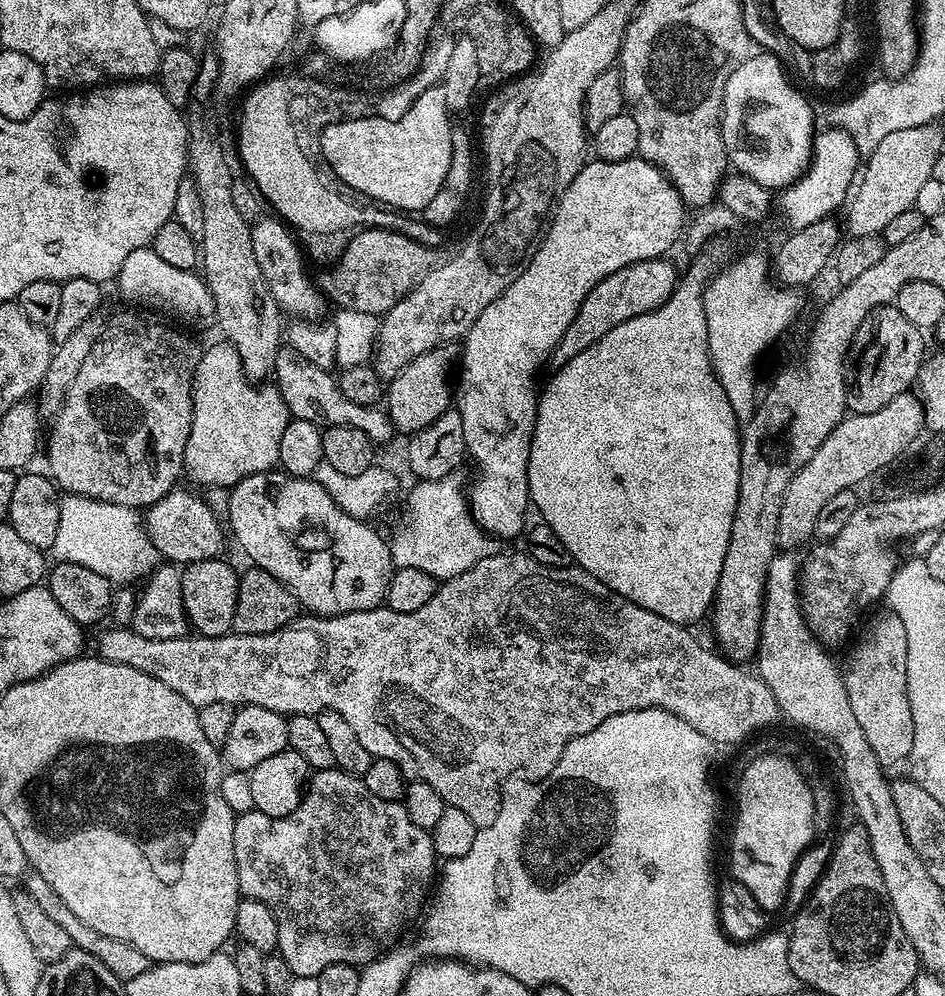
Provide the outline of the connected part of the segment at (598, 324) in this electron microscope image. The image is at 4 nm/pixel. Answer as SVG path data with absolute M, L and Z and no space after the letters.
M661 258L634 262L598 282L598 286L586 294L578 314L574 314L574 322L566 326L566 334L562 334L558 346L552 351L551 363L559 366L570 362L570 358L575 358L577 354L582 354L582 350L594 346L602 334L610 334L614 326L622 326L622 322L638 318L638 314L650 314L650 310L665 304L672 297L678 279L678 271L670 261L671 259Z

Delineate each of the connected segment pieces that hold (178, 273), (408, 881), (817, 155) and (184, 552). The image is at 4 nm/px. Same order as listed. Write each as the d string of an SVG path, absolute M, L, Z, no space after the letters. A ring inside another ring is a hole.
M150 246L147 248L135 248L126 257L126 262L122 262L120 273L116 275L114 284L115 287L120 287L121 294L132 303L129 304L132 306L145 304L148 308L161 308L162 311L169 312L172 316L181 316L184 320L211 321L216 315L216 299L210 294L203 275L197 274L195 271L178 270L178 266L168 265L163 258L158 258L158 254L154 254L154 250Z
M321 768L311 773L304 790L304 797L294 810L294 814L286 814L282 818L270 818L255 810L241 812L236 817L234 826L234 862L238 870L238 882L241 893L247 899L262 902L274 914L278 922L278 954L290 966L293 977L317 976L326 970L326 966L334 966L334 962L346 962L363 966L377 960L381 954L393 947L392 939L404 928L404 923L415 914L424 900L424 884L432 880L432 871L438 868L438 857L432 845L431 831L422 826L414 826L410 814L406 814L403 803L395 800L383 800L366 790L363 779L341 772L339 768Z
M831 126L825 129L825 132L824 129L817 131L814 137L812 163L808 165L807 172L779 193L780 212L788 219L789 229L805 228L819 220L829 219L833 215L832 211L849 199L850 189L857 179L862 154L854 146L850 134Z
M180 491L167 492L157 504L147 509L143 522L144 527L148 529L150 542L154 542L154 546L165 561L177 566L217 559L223 553L220 551L224 548L224 536L226 540L221 517L213 512L205 499L200 497L199 500L192 492Z

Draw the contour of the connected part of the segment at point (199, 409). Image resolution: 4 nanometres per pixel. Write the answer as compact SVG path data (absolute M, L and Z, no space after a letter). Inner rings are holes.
M220 338L217 344L212 344L209 348L205 347L200 353L200 361L194 372L192 379L192 425L190 426L190 438L186 442L186 454L184 455L184 471L185 477L189 476L196 484L205 484L205 489L222 488L230 490L238 482L242 482L242 478L250 478L259 472L271 472L280 463L280 455L278 449L282 447L282 434L286 431L286 426L290 419L290 413L286 402L282 398L280 389L275 383L264 382L257 387L253 381L242 370L242 358L238 358L238 352L234 350L234 346L228 343L227 339Z

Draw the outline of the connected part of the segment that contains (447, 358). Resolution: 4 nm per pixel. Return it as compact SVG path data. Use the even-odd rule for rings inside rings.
M455 343L439 344L434 350L426 350L426 354L418 354L387 385L386 411L397 433L418 433L426 426L430 426L430 422L437 420L443 412L453 407L454 380L448 375L451 372L453 375L457 356L458 348ZM452 359L454 359L453 364Z

